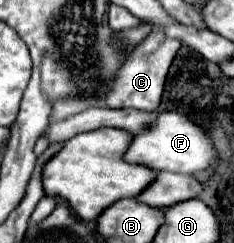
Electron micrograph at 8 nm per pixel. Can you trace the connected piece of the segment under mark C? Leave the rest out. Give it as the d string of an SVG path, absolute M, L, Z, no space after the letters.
M150 32L126 58L124 66L120 68L116 82L112 84L112 92L106 98L108 108L136 108L142 112L156 112L162 100L166 76L170 64L180 48L178 40L164 36L162 32Z

